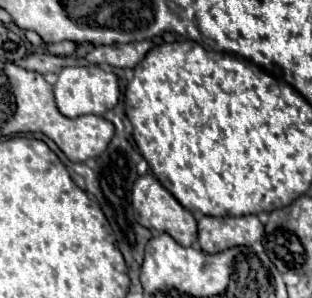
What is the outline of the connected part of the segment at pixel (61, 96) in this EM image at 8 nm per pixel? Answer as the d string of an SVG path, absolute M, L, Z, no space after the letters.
M100 66L62 68L58 74L58 82L54 84L54 96L56 96L58 110L68 118L76 118L84 114L104 114L104 110L110 110L118 104L118 98L120 98L118 76L114 72L102 70Z

